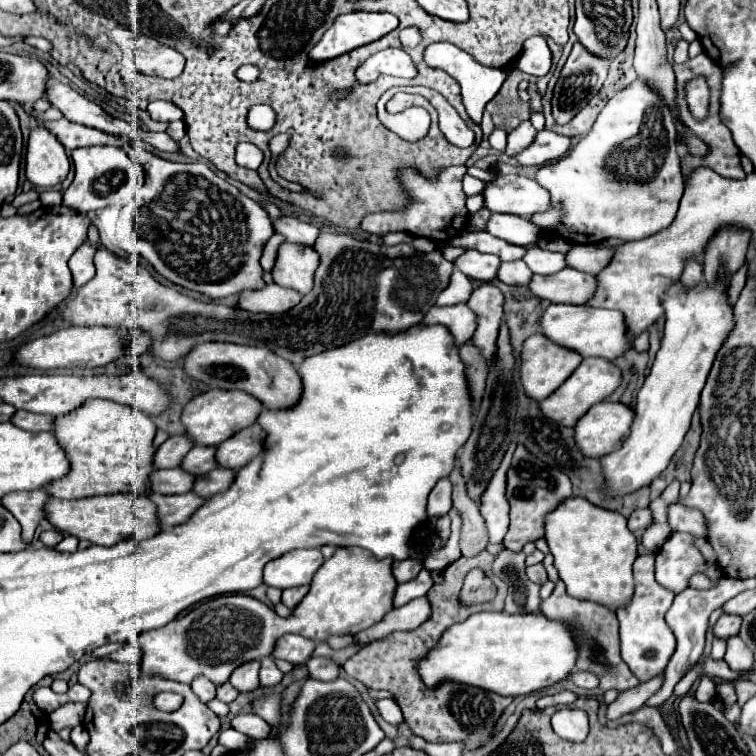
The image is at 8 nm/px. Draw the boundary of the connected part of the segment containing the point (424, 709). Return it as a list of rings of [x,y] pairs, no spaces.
[[[482,551],[472,559],[460,557],[460,561],[454,561],[454,565],[448,565],[446,573],[444,573],[444,583],[432,585],[432,589],[430,589],[432,617],[426,623],[422,623],[414,631],[406,631],[406,633],[398,631],[398,633],[390,633],[388,637],[384,637],[380,641],[372,641],[372,645],[366,645],[364,649],[360,649],[360,653],[356,653],[356,657],[352,657],[344,663],[346,675],[364,683],[368,689],[392,691],[398,705],[402,707],[404,723],[410,725],[410,729],[416,731],[416,735],[424,737],[429,743],[464,741],[466,749],[476,749],[476,747],[484,745],[492,735],[494,721],[502,715],[502,711],[514,699],[513,697],[502,697],[502,695],[496,695],[490,691],[482,691],[482,689],[476,689],[470,685],[454,685],[450,681],[446,681],[438,689],[426,689],[424,681],[420,681],[420,675],[416,673],[416,663],[420,661],[420,657],[424,657],[424,653],[428,653],[428,649],[432,649],[432,645],[436,645],[436,641],[440,639],[440,633],[444,633],[444,629],[448,629],[452,623],[460,623],[468,615],[482,611],[482,609],[492,609],[492,611],[504,609],[506,585],[500,579],[496,579],[498,595],[494,601],[482,603],[482,605],[472,605],[472,607],[458,605],[458,591],[462,587],[466,573],[474,567],[480,567],[486,573],[490,573],[492,561],[494,561],[494,555],[490,555],[488,551]]]

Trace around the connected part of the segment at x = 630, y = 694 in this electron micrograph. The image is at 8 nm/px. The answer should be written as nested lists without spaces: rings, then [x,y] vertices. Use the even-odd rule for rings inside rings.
[[[660,673],[658,677],[654,677],[654,679],[646,681],[646,683],[640,683],[634,689],[628,689],[628,691],[620,693],[620,697],[614,703],[608,705],[608,719],[618,719],[624,713],[632,713],[632,711],[644,707],[648,697],[652,697],[660,689],[662,679],[664,679],[664,675]]]

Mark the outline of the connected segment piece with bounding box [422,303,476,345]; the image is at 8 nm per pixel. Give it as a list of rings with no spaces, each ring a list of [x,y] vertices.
[[[458,303],[452,307],[432,307],[422,323],[446,325],[454,335],[456,345],[462,345],[476,331],[476,313],[472,313],[472,309],[466,303]]]

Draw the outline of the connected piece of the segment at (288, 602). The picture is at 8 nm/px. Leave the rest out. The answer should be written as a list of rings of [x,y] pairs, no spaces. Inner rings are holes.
[[[292,587],[292,589],[284,589],[282,593],[282,603],[288,607],[288,609],[294,609],[302,597],[308,593],[308,587]]]

